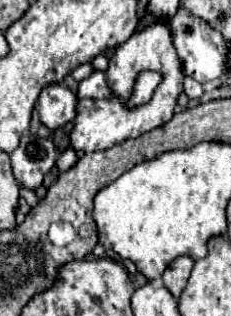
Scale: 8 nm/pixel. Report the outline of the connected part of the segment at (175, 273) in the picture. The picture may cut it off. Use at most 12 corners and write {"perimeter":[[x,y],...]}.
{"perimeter":[[179,256],[163,272],[175,300],[191,276],[193,258]]}

